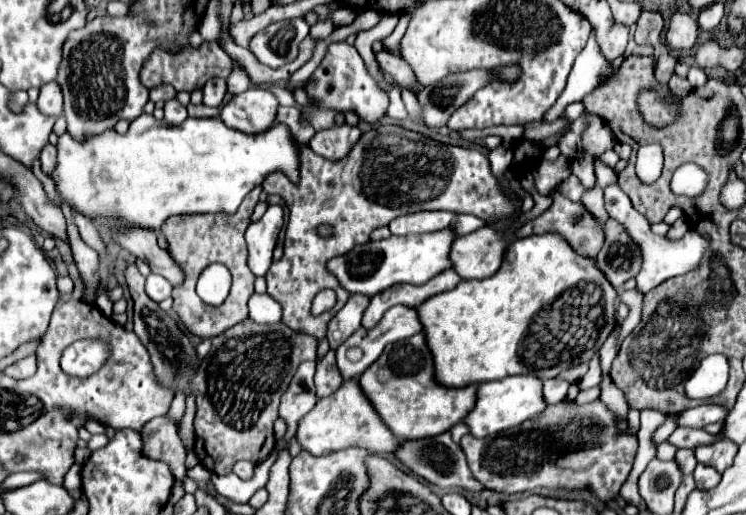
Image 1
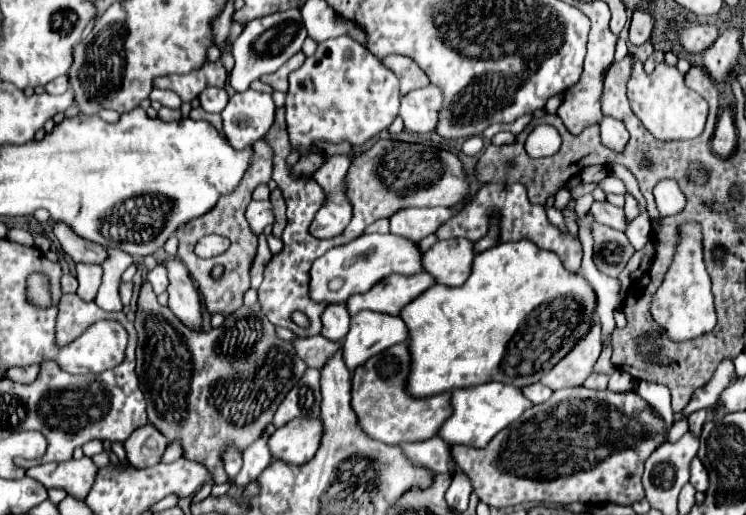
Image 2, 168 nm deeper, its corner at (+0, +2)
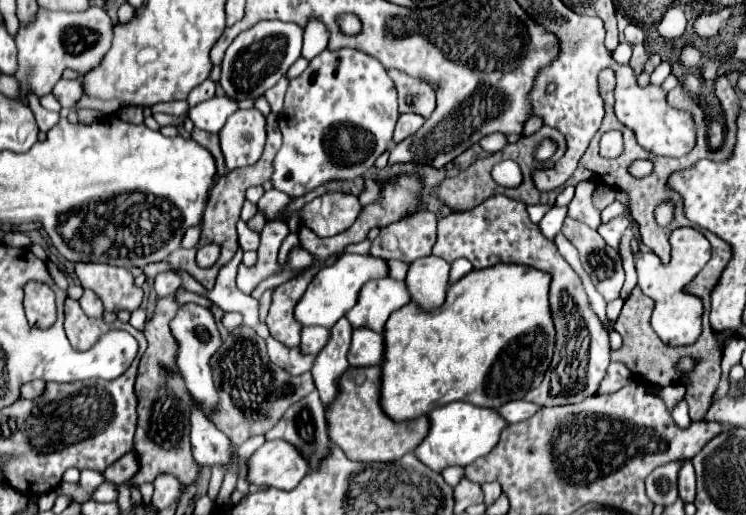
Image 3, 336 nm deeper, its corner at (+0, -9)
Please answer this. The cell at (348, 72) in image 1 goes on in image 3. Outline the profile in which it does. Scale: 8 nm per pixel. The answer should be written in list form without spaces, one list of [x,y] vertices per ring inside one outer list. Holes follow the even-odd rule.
[[[341,48],[337,52],[323,50],[309,62],[301,76],[289,82],[285,106],[279,116],[283,144],[273,160],[273,188],[291,198],[299,198],[325,182],[355,180],[363,176],[373,162],[389,150],[397,118],[397,92],[393,88],[393,80],[387,76],[387,70],[379,60],[355,48]]]

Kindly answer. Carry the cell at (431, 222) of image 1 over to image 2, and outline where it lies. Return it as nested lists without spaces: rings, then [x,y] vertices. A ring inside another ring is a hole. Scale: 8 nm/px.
[[[433,207],[433,209],[401,209],[391,221],[391,233],[409,237],[413,241],[421,241],[423,237],[435,233],[443,223],[453,219],[457,215],[457,209],[447,207]]]

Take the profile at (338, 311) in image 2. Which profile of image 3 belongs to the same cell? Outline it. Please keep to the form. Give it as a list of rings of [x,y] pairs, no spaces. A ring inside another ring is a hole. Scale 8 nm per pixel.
[[[301,328],[301,342],[299,350],[301,354],[317,354],[325,340],[329,340],[329,330],[327,328]]]

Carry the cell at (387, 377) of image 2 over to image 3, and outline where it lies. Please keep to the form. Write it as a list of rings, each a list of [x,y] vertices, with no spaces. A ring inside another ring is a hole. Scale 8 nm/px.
[[[347,368],[339,378],[339,394],[327,404],[325,420],[329,428],[329,440],[337,444],[345,456],[353,462],[395,462],[403,454],[411,452],[425,432],[429,432],[427,416],[409,420],[409,422],[393,422],[387,418],[379,406],[379,390],[381,390],[381,368]]]

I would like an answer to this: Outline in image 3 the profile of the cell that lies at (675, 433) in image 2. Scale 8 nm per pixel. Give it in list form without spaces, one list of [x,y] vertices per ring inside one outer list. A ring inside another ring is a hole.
[[[685,400],[677,402],[677,404],[673,406],[673,410],[671,410],[673,420],[675,420],[677,424],[681,424],[681,426],[689,426],[691,420],[689,420],[689,412],[687,412],[687,410],[689,410],[689,408],[687,408],[687,402],[685,402]]]

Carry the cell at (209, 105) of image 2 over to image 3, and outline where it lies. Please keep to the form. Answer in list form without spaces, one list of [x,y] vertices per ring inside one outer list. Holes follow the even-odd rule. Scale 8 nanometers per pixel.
[[[213,96],[211,100],[199,102],[189,110],[189,118],[193,120],[195,128],[219,134],[219,130],[225,126],[227,118],[237,110],[237,102],[227,96]]]

